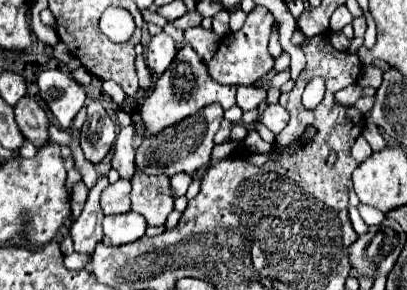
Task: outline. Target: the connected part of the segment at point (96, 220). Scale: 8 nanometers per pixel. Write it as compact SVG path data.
M100 177L96 189L90 191L88 201L78 219L72 221L70 233L74 239L74 251L78 253L94 253L96 243L102 241L102 209L100 209L100 193L108 185L108 177Z

